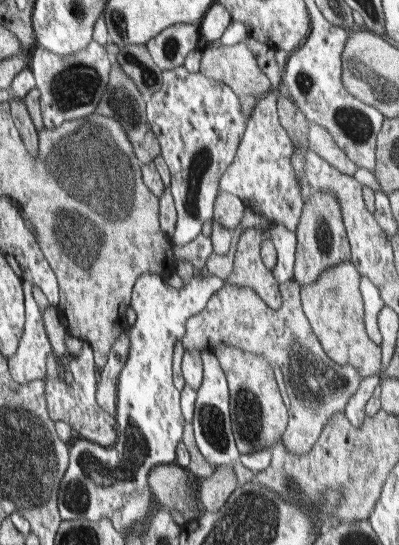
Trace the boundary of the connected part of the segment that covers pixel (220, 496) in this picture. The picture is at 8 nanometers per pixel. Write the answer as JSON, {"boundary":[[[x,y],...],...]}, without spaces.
{"boundary":[[[220,466],[212,476],[202,478],[198,502],[203,512],[219,510],[238,487],[237,476],[230,466]]]}

